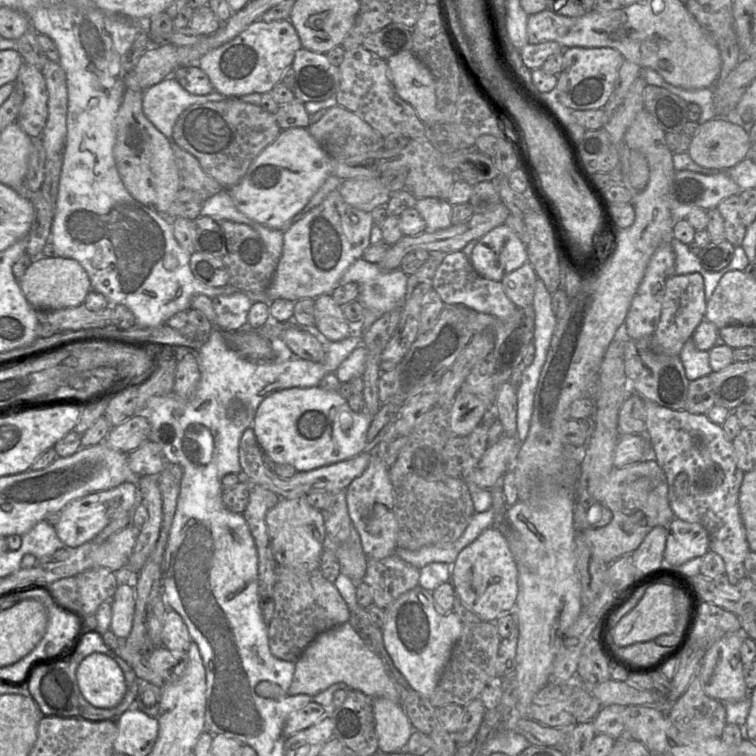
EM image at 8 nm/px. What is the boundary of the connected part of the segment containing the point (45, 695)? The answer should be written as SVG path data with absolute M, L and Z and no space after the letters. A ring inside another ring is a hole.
M91 630L88 631L85 634L85 636L81 639L74 654L70 656L68 659L60 661L51 666L39 667L31 678L28 690L30 697L36 702L44 716L60 716L65 718L68 715L81 714L86 717L100 720L116 720L127 709L137 709L135 705L135 700L139 690L140 683L141 681L138 679L131 666L121 657L117 656L116 653L113 652L113 650L111 650L104 644L101 634L94 630ZM92 653L102 653L111 657L113 660L117 662L117 664L124 673L126 693L123 700L113 708L103 709L92 706L83 697L79 689L76 679L77 668L83 661L83 659Z

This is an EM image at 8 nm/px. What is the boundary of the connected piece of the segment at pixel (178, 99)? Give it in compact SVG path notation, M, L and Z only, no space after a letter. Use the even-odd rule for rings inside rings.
M170 76L160 83L148 88L143 94L143 112L149 121L169 140L170 143L177 144L173 138L173 128L179 116L190 106L206 102L219 102L224 100L241 100L242 102L260 105L262 94L251 93L244 96L224 95L217 91L204 96L194 95L185 90L181 84Z

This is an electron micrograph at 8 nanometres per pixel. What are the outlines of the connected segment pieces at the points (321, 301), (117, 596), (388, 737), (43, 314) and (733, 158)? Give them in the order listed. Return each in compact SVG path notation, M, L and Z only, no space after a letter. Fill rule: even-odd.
M330 294L314 299L315 325L330 341L340 341L351 335L353 327L346 320L342 306Z
M119 584L112 597L112 619L110 630L120 639L126 639L130 634L134 611L135 590L130 585Z
M387 698L373 699L378 749L383 753L405 751L413 726L400 703Z
M84 304L57 310L36 310L39 323L49 323L57 331L103 328L112 324L113 307L92 311Z
M713 118L699 125L688 153L704 168L727 170L749 156L751 145L749 133L741 126Z

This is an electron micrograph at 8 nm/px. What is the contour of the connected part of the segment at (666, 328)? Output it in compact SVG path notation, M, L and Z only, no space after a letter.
M700 273L668 277L660 321L651 335L651 349L657 354L679 356L684 344L692 338L695 329L705 318L706 305L704 279Z

